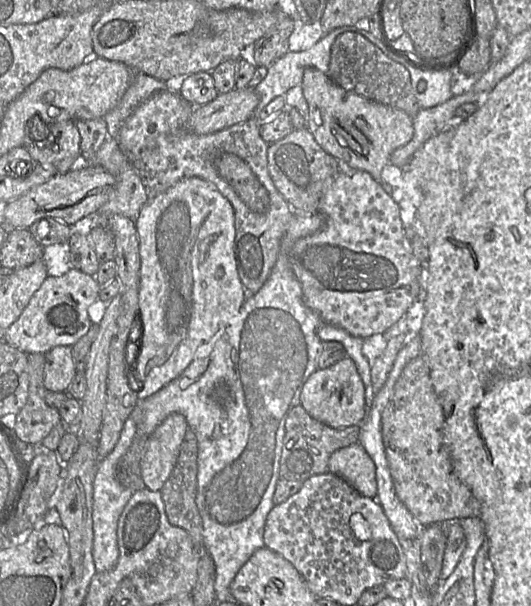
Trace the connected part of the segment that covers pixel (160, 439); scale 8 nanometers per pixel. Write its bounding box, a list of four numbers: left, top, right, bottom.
[140,413,187,492]

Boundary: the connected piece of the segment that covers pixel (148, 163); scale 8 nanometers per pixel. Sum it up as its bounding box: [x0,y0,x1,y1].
[117,89,294,293]

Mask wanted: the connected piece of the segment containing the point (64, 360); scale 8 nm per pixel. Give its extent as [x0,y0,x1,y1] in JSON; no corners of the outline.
[44,346,75,392]

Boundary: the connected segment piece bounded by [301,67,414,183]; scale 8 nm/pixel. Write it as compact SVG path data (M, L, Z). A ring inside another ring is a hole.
M313 67L305 68L301 85L309 107L307 129L316 142L340 162L341 171L365 171L379 183L391 154L413 138L413 119L402 110L343 89Z

